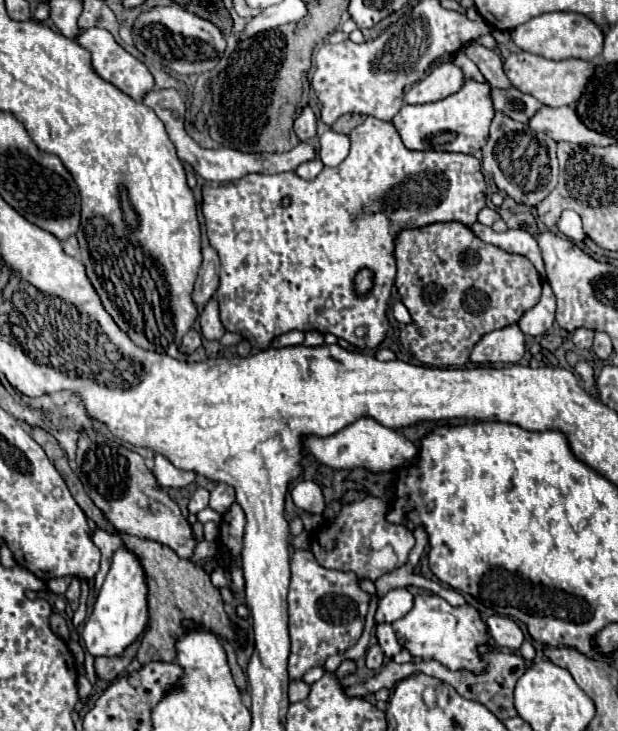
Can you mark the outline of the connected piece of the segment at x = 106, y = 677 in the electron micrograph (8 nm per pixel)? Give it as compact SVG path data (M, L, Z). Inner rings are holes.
M141 637L129 647L129 651L125 651L125 655L121 655L121 657L117 657L117 659L97 657L97 659L95 659L95 675L97 675L101 681L111 683L111 681L129 665L129 661L131 661L133 655L135 655L135 649L139 647L139 641L141 641Z

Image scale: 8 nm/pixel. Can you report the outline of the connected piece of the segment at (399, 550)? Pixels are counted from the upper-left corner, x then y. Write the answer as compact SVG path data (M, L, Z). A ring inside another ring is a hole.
M372 495L353 503L345 503L339 515L330 522L329 529L321 533L321 539L311 541L311 551L315 553L317 563L325 569L351 571L357 575L357 579L369 581L377 581L381 575L391 572L396 566L403 567L407 563L409 551L415 545L415 537L405 525L389 523L385 515L387 503ZM364 543L368 549L362 549Z

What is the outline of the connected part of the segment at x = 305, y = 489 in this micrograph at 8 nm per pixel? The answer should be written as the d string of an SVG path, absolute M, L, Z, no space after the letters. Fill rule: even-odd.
M299 481L293 487L291 497L293 497L295 505L307 513L323 513L323 509L325 509L325 499L323 499L321 487L313 481Z

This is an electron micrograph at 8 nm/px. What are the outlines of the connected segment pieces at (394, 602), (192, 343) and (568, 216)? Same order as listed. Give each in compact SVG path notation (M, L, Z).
M405 587L391 589L387 595L381 597L377 613L375 613L375 621L393 623L393 621L401 619L401 615L405 615L411 607L413 607L413 595L409 589L405 589Z
M191 329L191 331L185 335L185 339L183 339L181 351L185 351L185 353L193 353L197 347L201 347L201 335L199 335L195 329Z
M565 211L559 219L559 231L573 239L573 241L583 241L585 239L585 233L583 233L583 227L581 227L581 217L575 213L575 211Z

